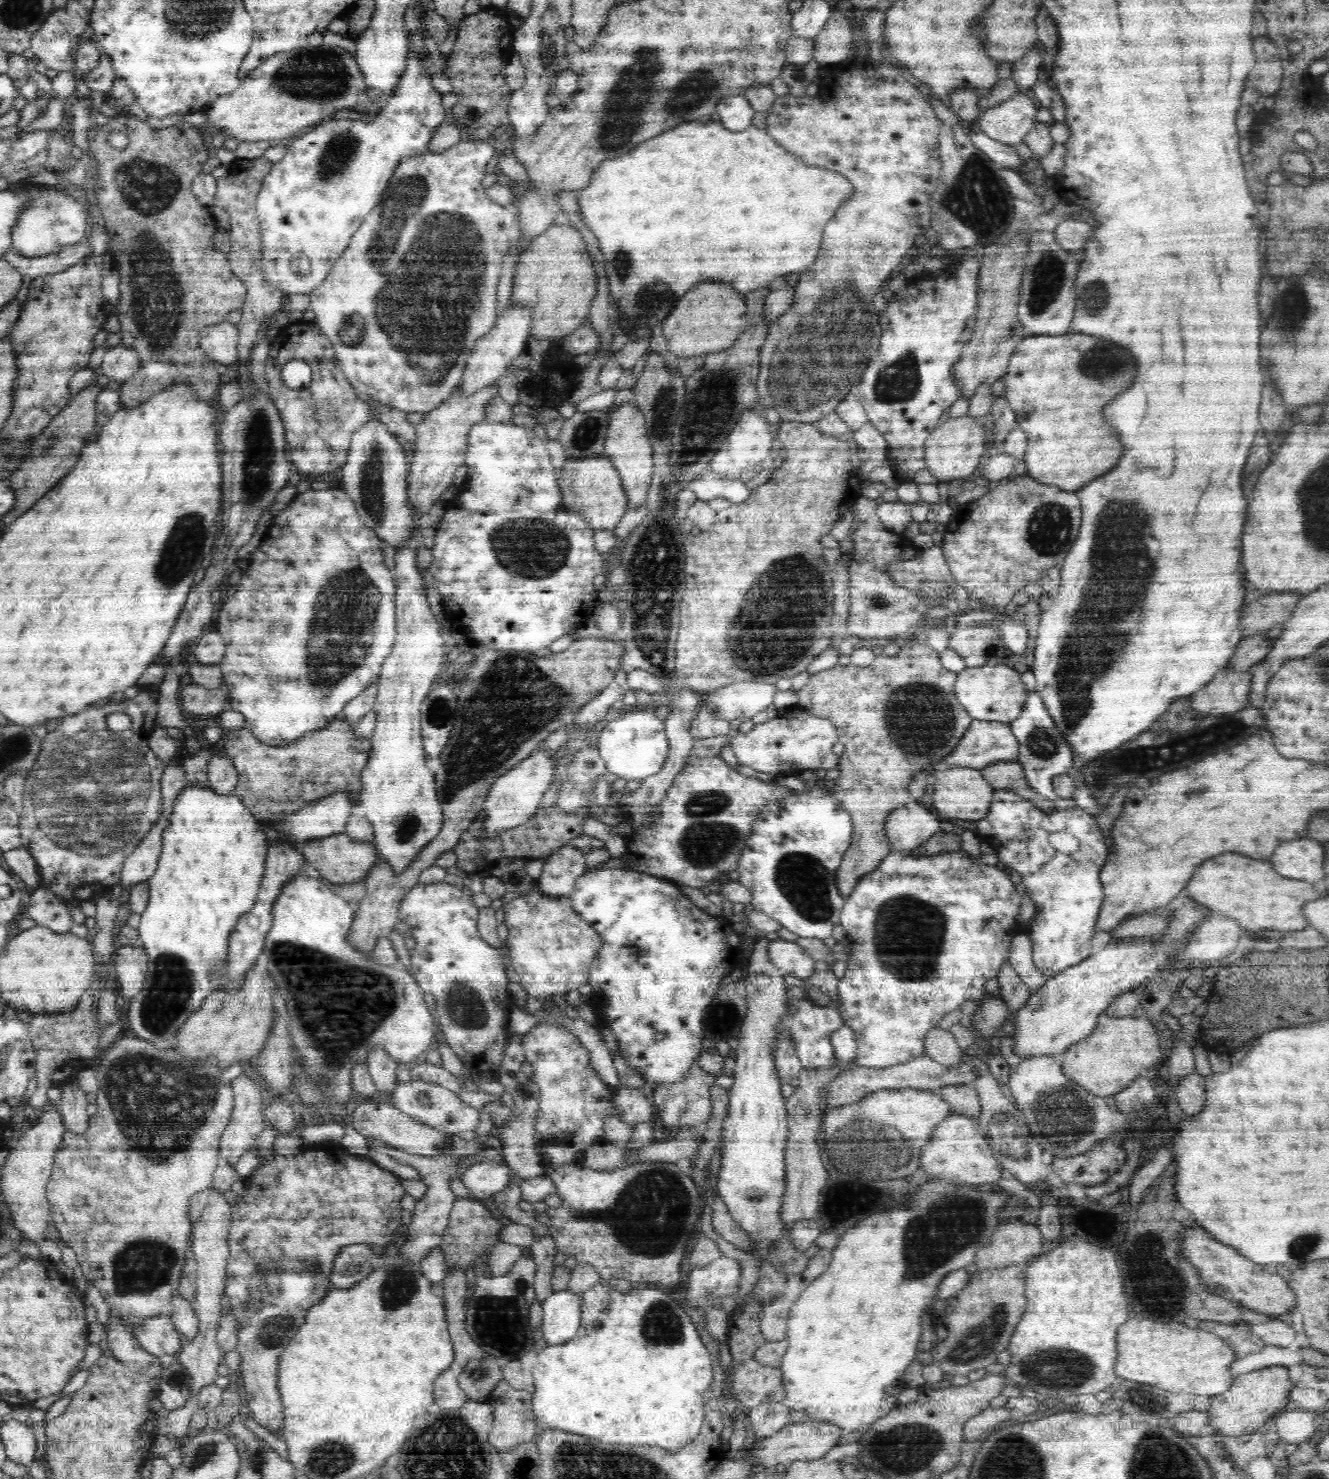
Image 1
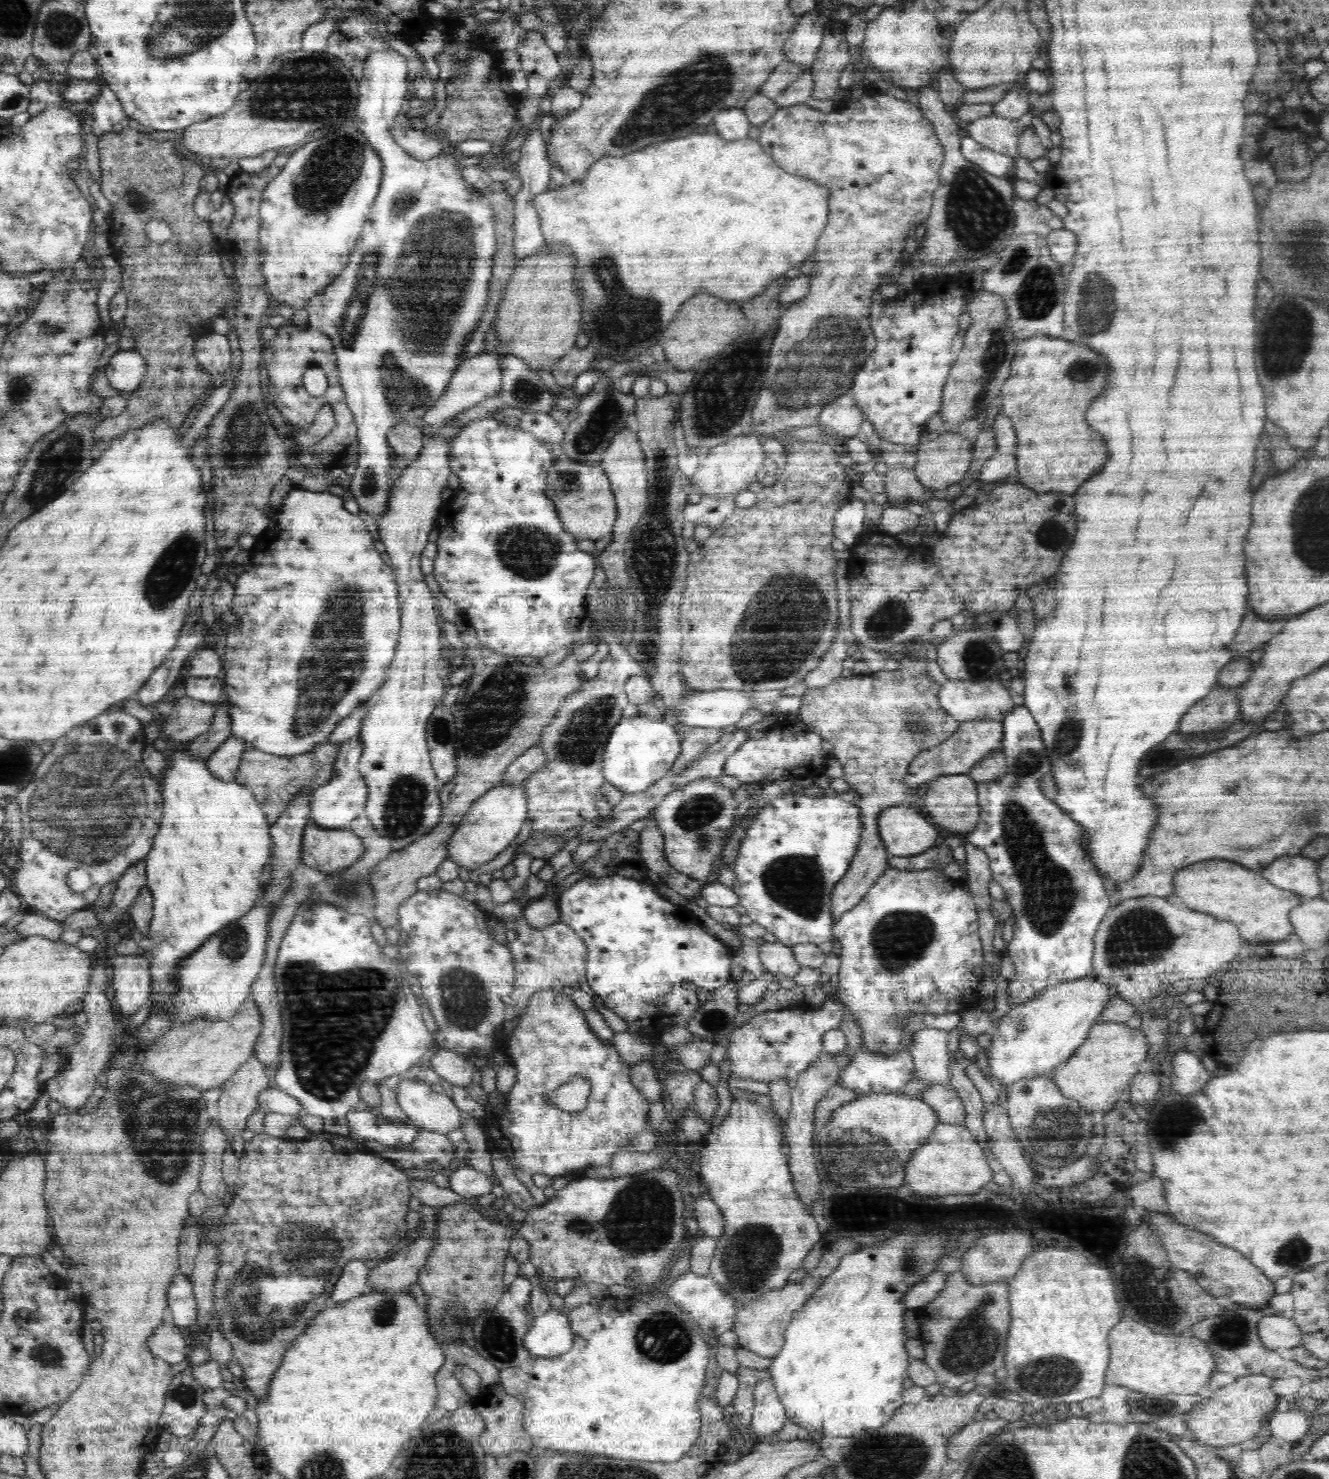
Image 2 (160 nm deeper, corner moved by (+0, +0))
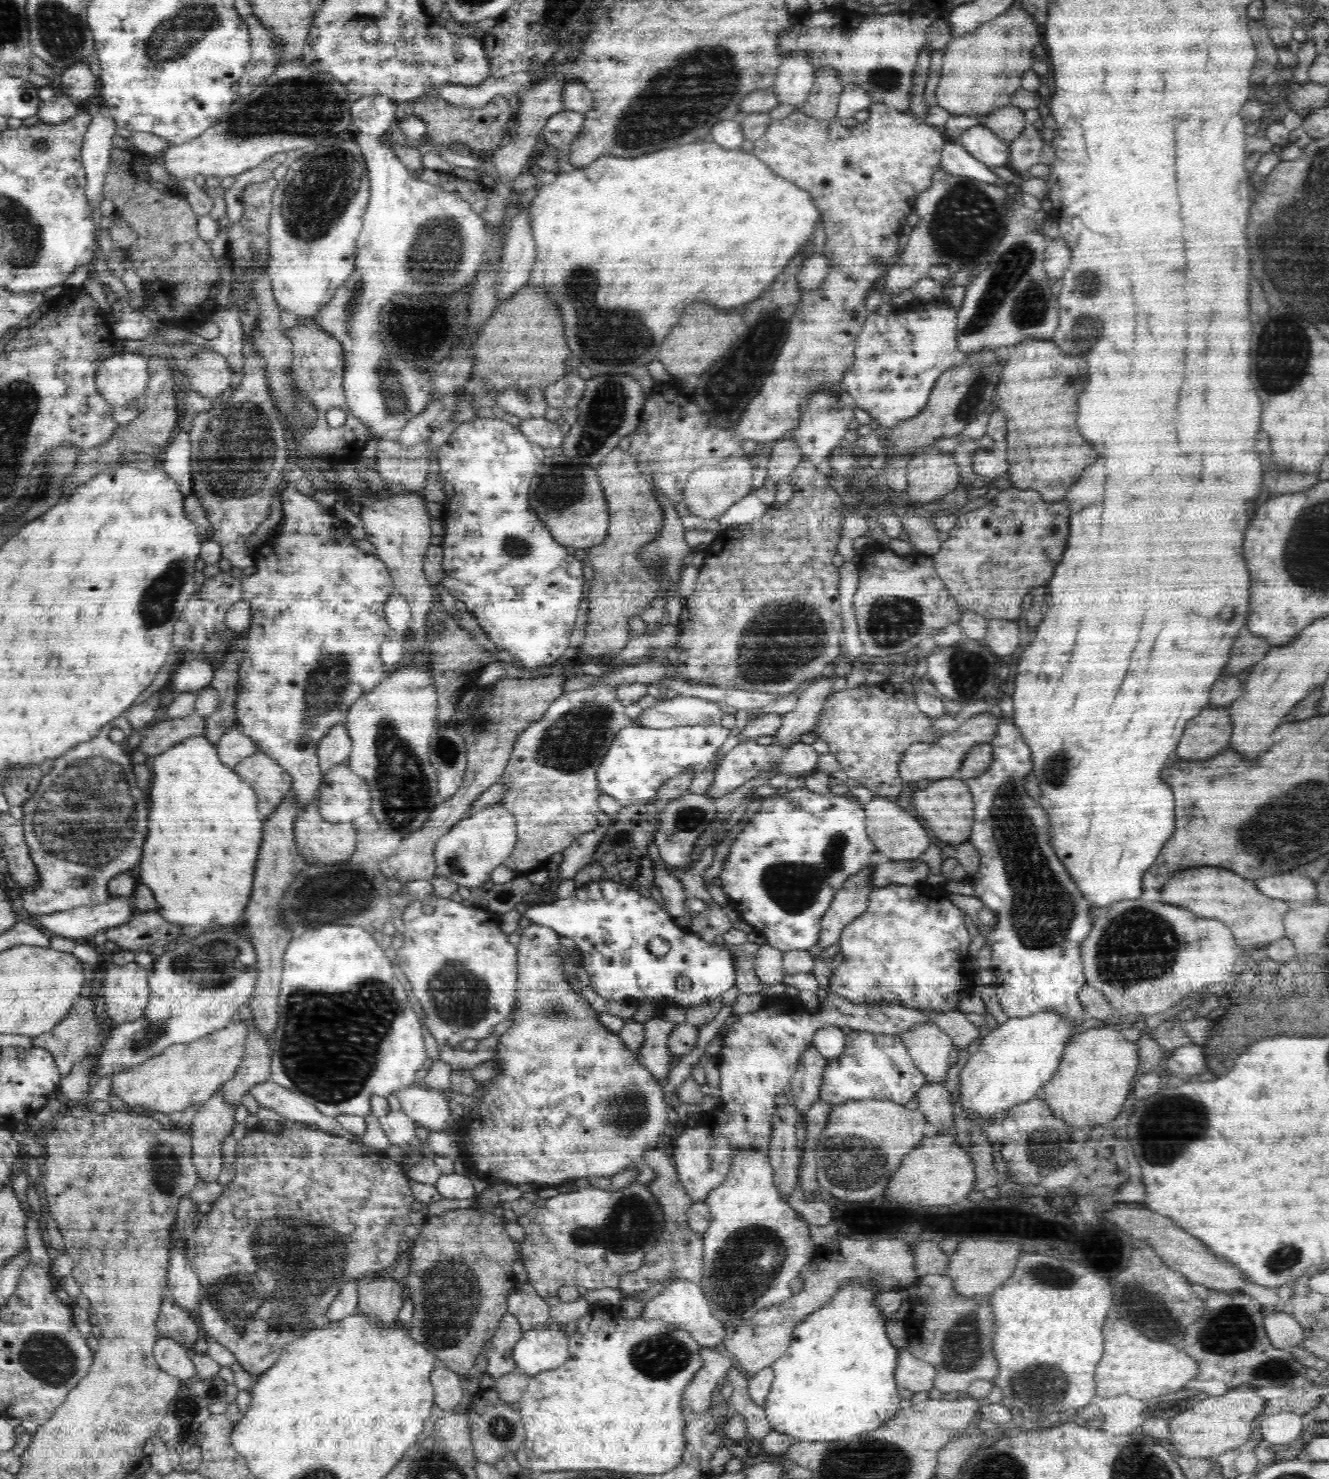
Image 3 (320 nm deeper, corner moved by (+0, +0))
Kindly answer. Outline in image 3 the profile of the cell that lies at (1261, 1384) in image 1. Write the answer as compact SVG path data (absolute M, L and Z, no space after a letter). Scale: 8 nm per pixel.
M1246 1383L1237 1385L1221 1396L1206 1396L1204 1400L1168 1420L1170 1436L1167 1440L1186 1459L1222 1455L1223 1452L1239 1448L1248 1442L1252 1428L1257 1426L1254 1420L1262 1416L1264 1404L1266 1402L1258 1396L1256 1388L1246 1386Z

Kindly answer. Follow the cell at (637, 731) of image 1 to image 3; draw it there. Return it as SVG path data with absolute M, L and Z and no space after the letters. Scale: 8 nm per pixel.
M634 723L621 728L596 773L600 792L618 800L622 807L650 802L668 780L684 770L693 768L694 773L706 770L716 759L724 740L729 738L729 732L730 729L720 724L648 728Z

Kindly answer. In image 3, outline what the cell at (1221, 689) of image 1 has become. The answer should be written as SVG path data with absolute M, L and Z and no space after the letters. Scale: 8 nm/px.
M1207 705L1198 716L1188 721L1174 752L1180 761L1204 762L1229 747L1232 723L1228 707Z

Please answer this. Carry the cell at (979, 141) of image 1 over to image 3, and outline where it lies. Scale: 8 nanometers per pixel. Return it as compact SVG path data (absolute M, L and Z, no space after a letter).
M947 140L944 143L939 170L954 176L966 176L988 184L999 182L993 168L976 160L958 142Z

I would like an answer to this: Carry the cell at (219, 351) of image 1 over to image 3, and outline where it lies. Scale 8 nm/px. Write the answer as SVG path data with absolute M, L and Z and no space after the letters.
M203 347L200 354L185 363L184 372L189 378L191 390L206 398L218 398L220 394L229 393L233 372L220 352Z

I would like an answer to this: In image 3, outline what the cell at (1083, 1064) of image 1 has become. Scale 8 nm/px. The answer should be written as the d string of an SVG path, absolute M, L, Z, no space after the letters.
M1112 1025L1091 1028L1076 1034L1065 1044L1059 1067L1052 1079L1039 1091L1039 1096L1049 1104L1056 1118L1076 1128L1087 1129L1106 1124L1122 1112L1122 1104L1125 1104L1132 1090L1132 1082L1136 1079L1138 1063L1137 1043L1126 1041L1122 1033L1116 1031Z

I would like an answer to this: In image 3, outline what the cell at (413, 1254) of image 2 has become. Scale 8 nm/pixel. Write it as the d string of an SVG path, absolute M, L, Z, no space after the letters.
M388 1273L362 1281L357 1312L375 1320L380 1328L390 1328L402 1308L402 1286L392 1281Z

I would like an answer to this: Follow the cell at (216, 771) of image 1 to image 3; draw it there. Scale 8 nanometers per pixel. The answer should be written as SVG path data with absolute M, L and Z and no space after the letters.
M238 723L233 724L220 738L217 744L218 757L224 765L233 768L244 758L259 752L249 736L244 735Z

